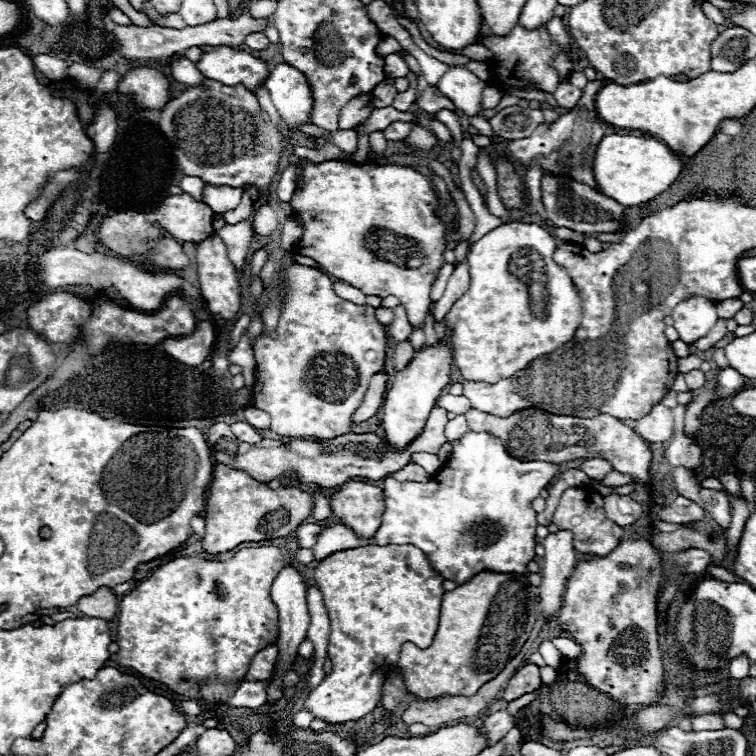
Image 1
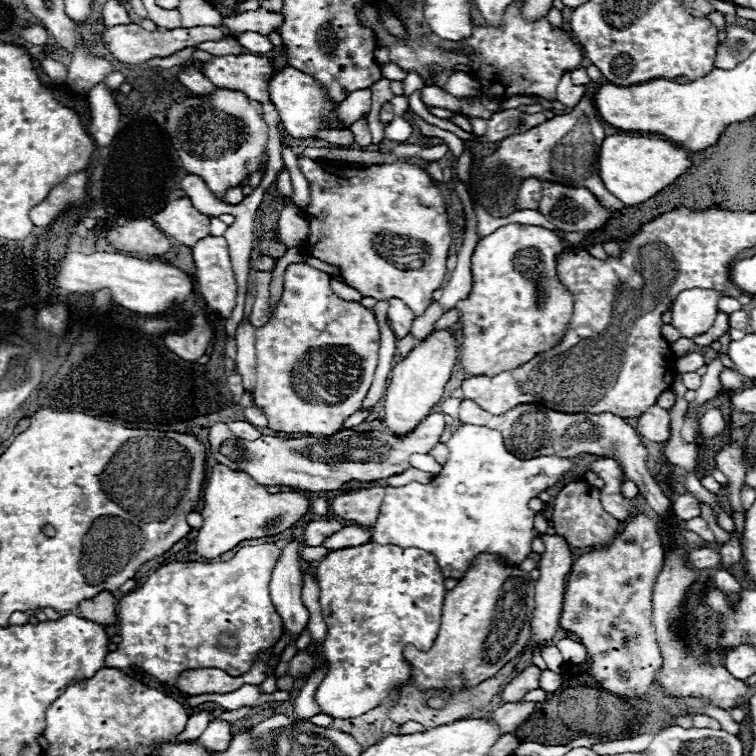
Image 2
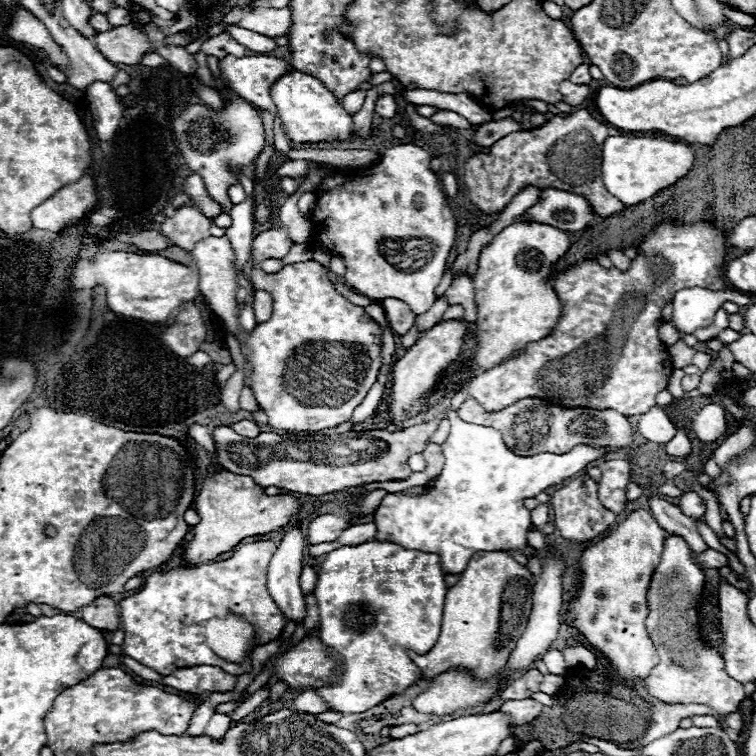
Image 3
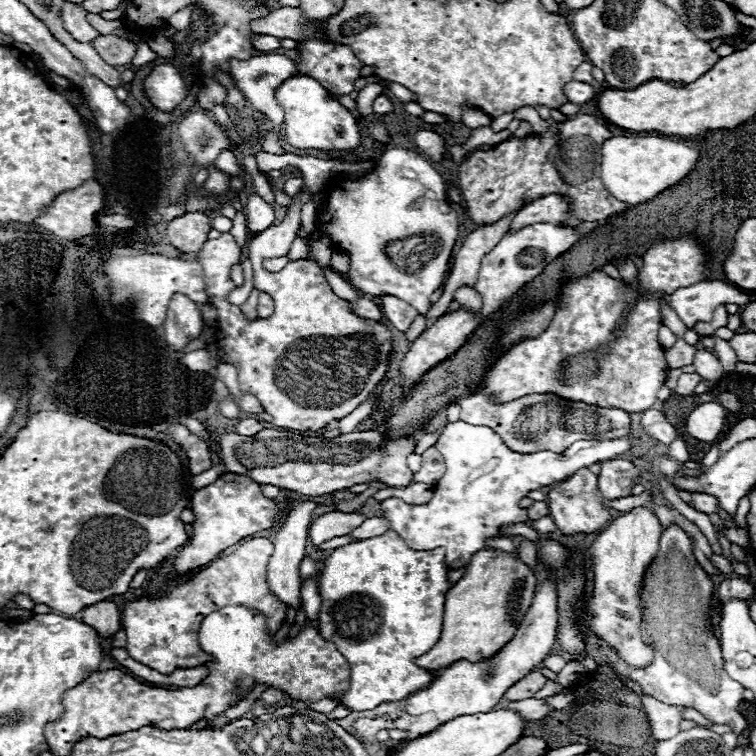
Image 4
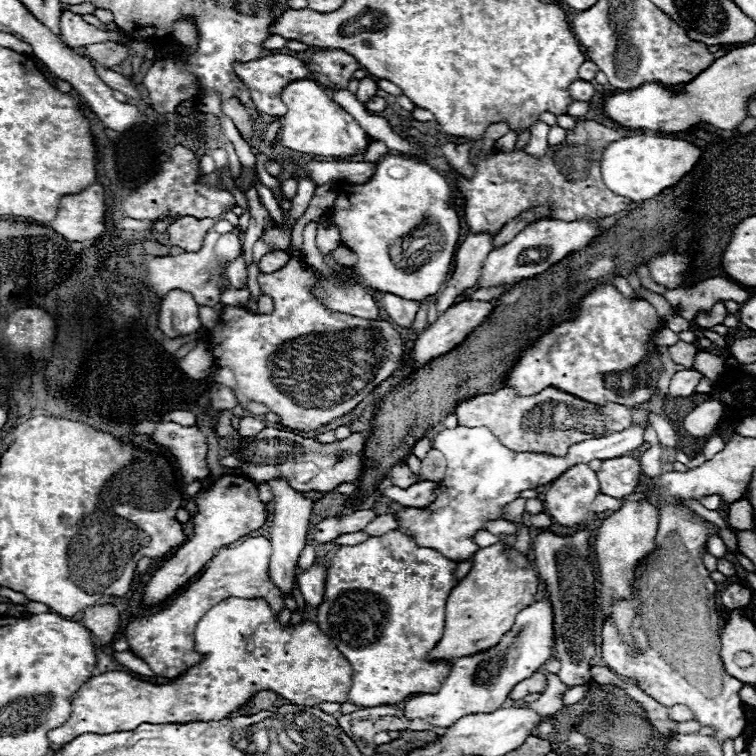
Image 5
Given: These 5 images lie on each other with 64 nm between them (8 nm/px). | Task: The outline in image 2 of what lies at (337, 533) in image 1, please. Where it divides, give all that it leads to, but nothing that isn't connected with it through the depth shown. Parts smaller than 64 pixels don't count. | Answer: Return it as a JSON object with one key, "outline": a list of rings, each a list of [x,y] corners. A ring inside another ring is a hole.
{"outline":[[[344,526],[342,530],[338,530],[336,534],[328,536],[322,546],[326,546],[328,550],[336,550],[336,548],[346,548],[346,546],[356,546],[356,544],[366,544],[372,538],[372,530],[368,528],[360,528],[360,526]]]}

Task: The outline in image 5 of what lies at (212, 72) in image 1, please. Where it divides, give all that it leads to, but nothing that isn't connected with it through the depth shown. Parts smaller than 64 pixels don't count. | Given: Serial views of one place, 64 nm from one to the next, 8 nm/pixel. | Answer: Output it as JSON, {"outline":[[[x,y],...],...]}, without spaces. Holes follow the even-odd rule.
{"outline":[[[272,54],[272,56],[264,56],[260,60],[250,60],[250,62],[236,62],[234,64],[234,72],[238,74],[238,78],[250,88],[252,92],[252,102],[256,104],[256,110],[268,116],[284,116],[286,114],[286,104],[282,102],[282,90],[294,82],[294,80],[304,80],[310,76],[308,68],[304,66],[304,62],[300,62],[294,56],[288,54]]]}

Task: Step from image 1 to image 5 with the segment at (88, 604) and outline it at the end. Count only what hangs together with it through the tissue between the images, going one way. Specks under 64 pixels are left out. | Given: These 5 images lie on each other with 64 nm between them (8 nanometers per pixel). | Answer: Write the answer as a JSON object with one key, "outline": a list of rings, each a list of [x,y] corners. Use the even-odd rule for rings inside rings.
{"outline":[[[104,604],[104,606],[92,606],[84,610],[82,616],[82,624],[92,632],[92,636],[100,642],[100,644],[110,644],[114,642],[116,634],[118,634],[118,626],[120,626],[120,614],[112,604]]]}

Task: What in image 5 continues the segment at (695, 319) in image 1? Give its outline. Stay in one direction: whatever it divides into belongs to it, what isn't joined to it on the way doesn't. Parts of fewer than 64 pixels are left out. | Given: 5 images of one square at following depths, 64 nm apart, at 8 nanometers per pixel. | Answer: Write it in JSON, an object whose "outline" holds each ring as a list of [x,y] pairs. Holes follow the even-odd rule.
{"outline":[[[716,276],[702,280],[692,288],[666,290],[662,296],[678,310],[682,318],[692,322],[698,310],[710,310],[716,302],[724,302],[724,300],[736,300],[738,304],[742,304],[748,298],[748,292],[732,278]]]}

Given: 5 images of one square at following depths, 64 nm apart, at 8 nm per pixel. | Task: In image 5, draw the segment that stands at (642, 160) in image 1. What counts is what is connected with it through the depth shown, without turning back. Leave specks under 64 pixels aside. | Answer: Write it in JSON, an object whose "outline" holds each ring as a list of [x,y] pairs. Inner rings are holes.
{"outline":[[[648,134],[630,136],[612,142],[604,150],[602,178],[614,194],[626,196],[632,202],[642,202],[654,198],[664,188],[676,184],[684,174],[688,174],[696,166],[700,158],[702,158],[702,150],[686,140],[648,136]]]}

